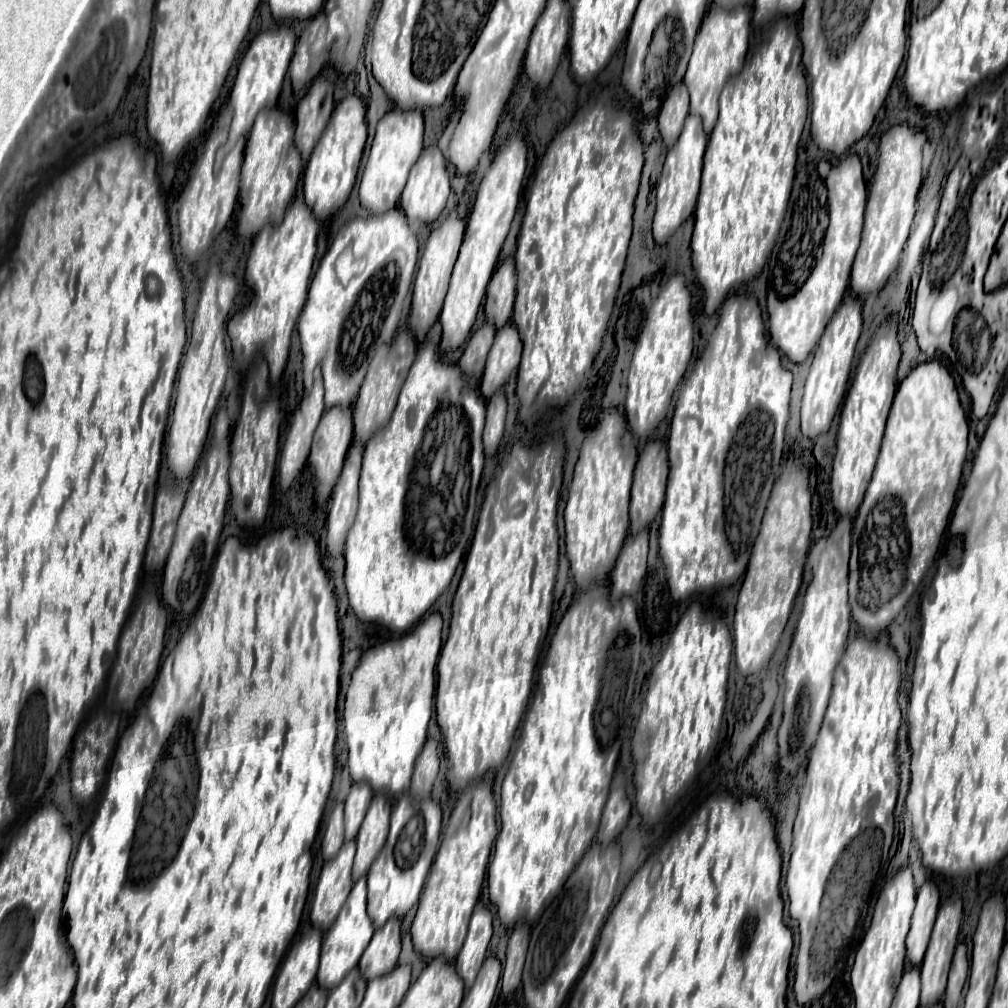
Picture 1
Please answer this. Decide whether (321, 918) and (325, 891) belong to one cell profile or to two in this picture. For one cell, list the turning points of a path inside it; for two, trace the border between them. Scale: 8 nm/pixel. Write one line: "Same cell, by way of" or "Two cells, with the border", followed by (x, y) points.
Same cell, by way of (318, 911), (320, 896)

